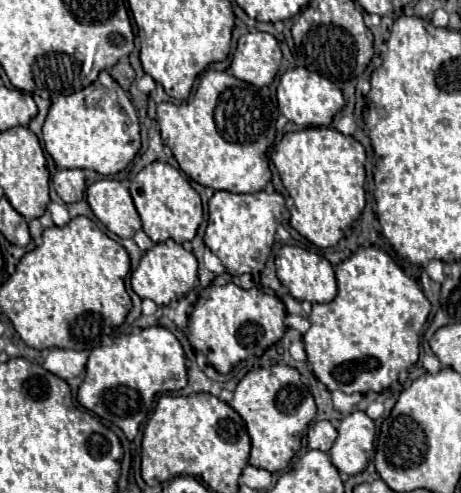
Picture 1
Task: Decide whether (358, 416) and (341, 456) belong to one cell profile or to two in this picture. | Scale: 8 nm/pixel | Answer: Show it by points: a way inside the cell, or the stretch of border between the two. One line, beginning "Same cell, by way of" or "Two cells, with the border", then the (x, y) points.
Same cell, by way of (348, 436), (340, 446)

